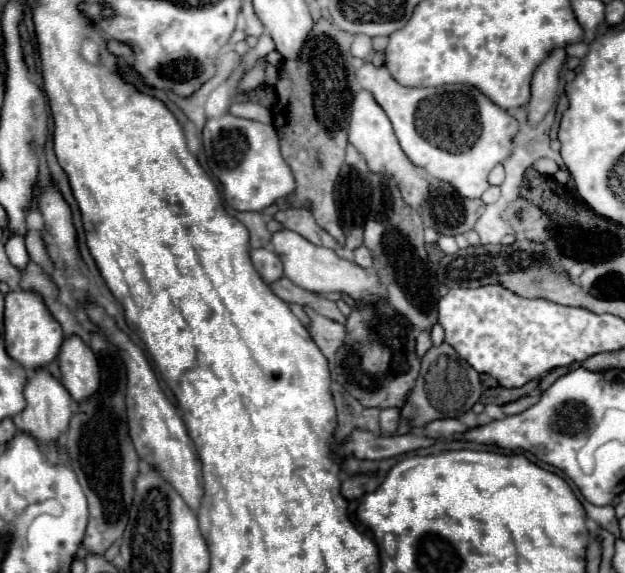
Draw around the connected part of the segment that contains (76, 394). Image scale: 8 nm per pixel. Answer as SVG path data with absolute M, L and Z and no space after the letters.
M71 336L63 342L59 352L59 368L63 374L61 382L75 402L85 402L99 390L101 374L97 358L91 348L81 342L81 338Z

